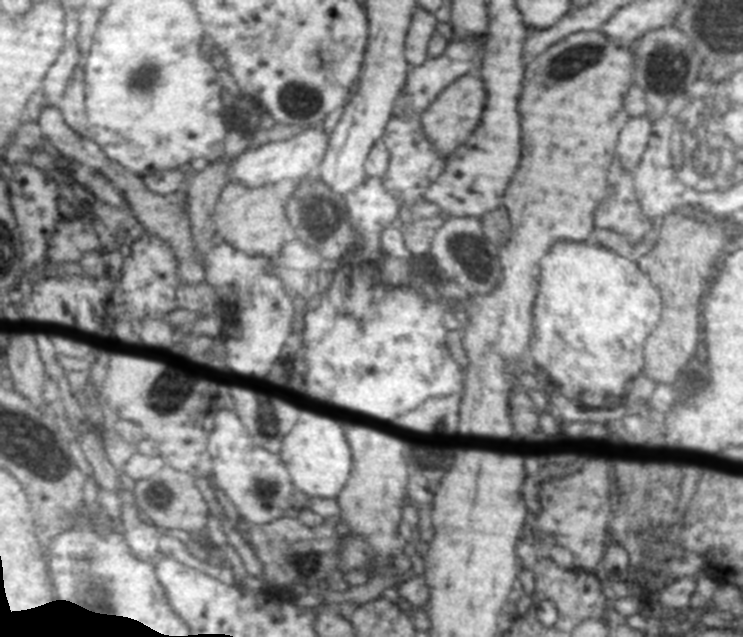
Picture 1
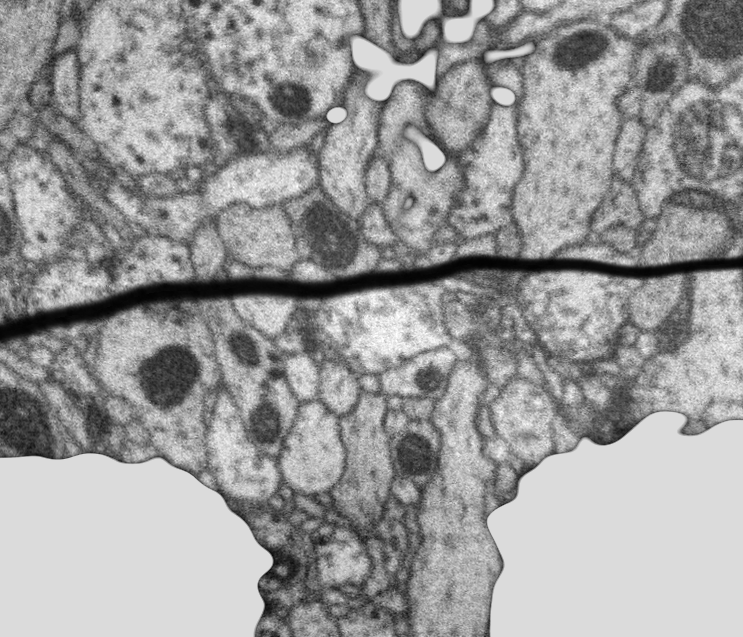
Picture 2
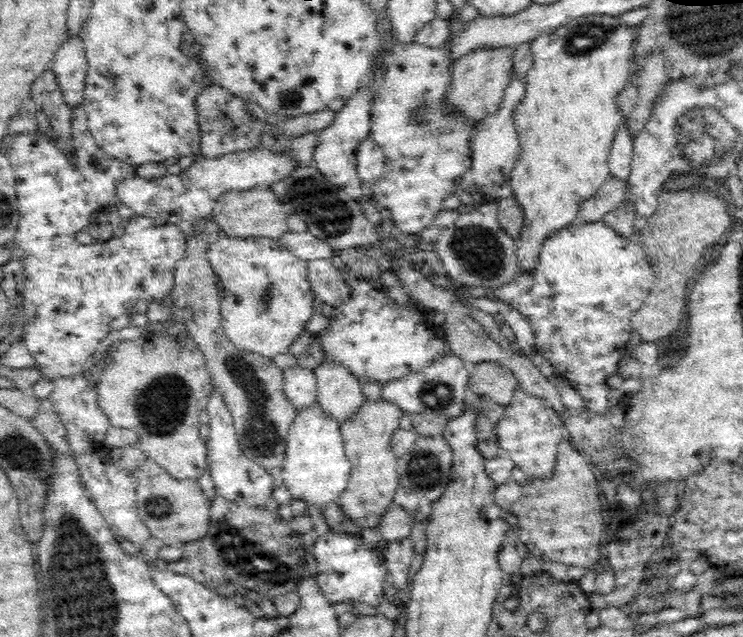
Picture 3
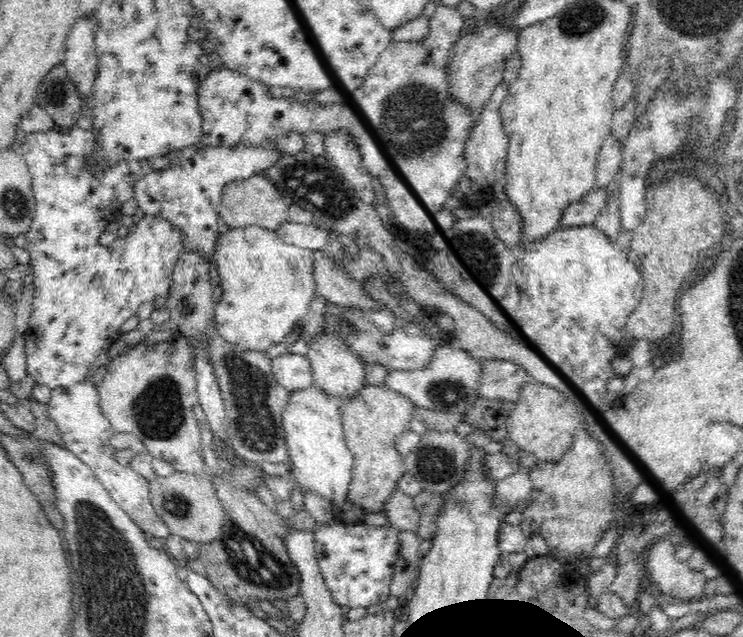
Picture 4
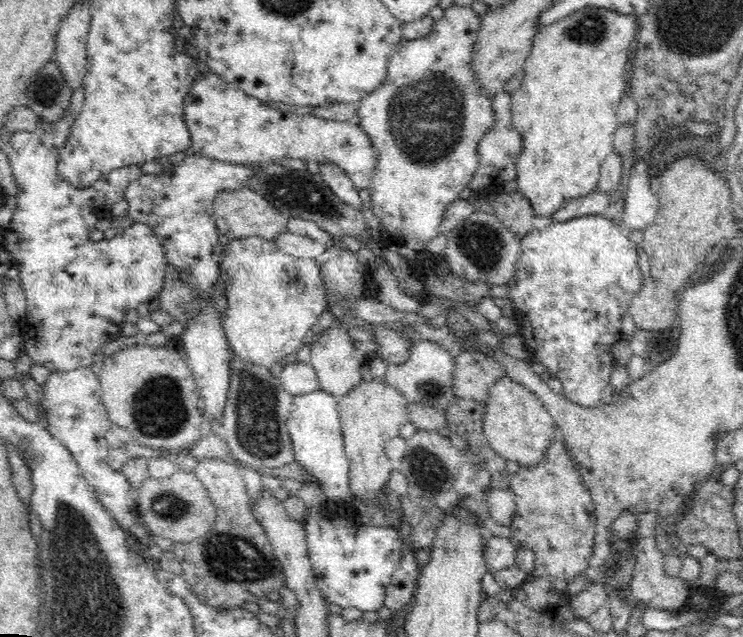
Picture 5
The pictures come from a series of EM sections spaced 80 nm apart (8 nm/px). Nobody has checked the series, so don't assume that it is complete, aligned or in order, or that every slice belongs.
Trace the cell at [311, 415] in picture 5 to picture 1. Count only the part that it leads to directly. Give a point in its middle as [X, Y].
[317, 455]

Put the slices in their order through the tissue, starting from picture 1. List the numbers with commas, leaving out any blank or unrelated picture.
1, 2, 3, 4, 5

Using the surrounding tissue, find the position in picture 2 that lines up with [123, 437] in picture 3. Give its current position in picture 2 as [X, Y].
[124, 410]

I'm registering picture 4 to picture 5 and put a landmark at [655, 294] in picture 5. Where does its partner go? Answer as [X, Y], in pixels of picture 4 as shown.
[649, 302]

